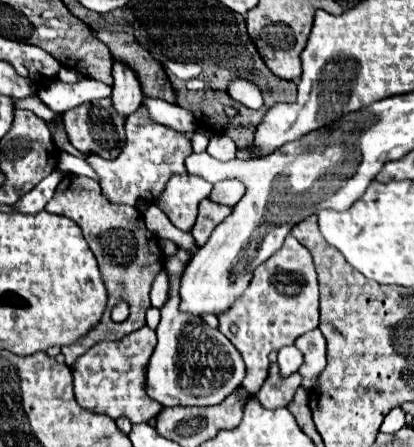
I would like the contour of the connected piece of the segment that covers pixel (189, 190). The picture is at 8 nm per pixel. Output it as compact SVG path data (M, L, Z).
M184 172L168 180L168 184L164 186L164 194L158 196L154 204L170 218L176 228L190 232L196 222L198 204L210 194L210 190L210 182Z

